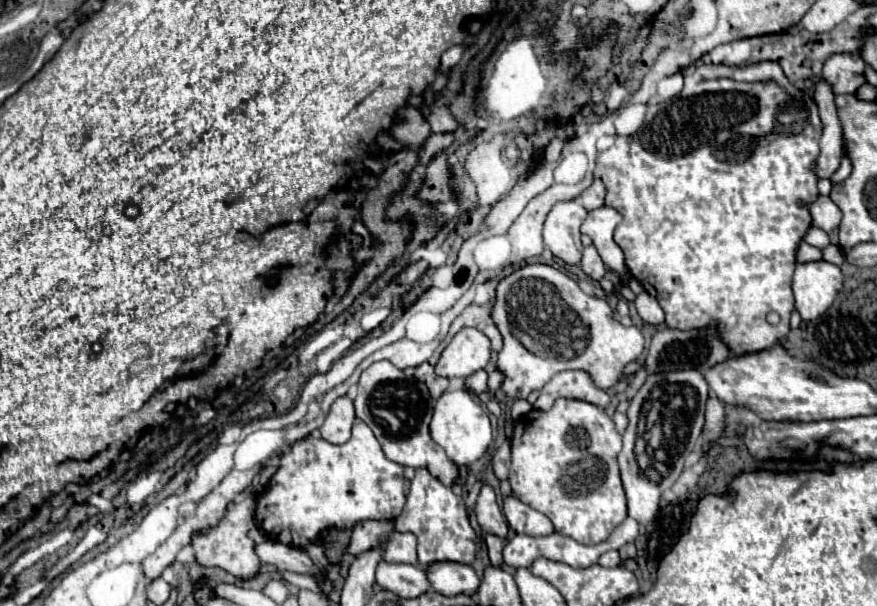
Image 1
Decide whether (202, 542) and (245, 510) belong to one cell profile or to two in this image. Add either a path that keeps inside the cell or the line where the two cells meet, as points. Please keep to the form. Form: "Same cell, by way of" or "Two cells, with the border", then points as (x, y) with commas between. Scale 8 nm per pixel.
Same cell, by way of (236, 529)

